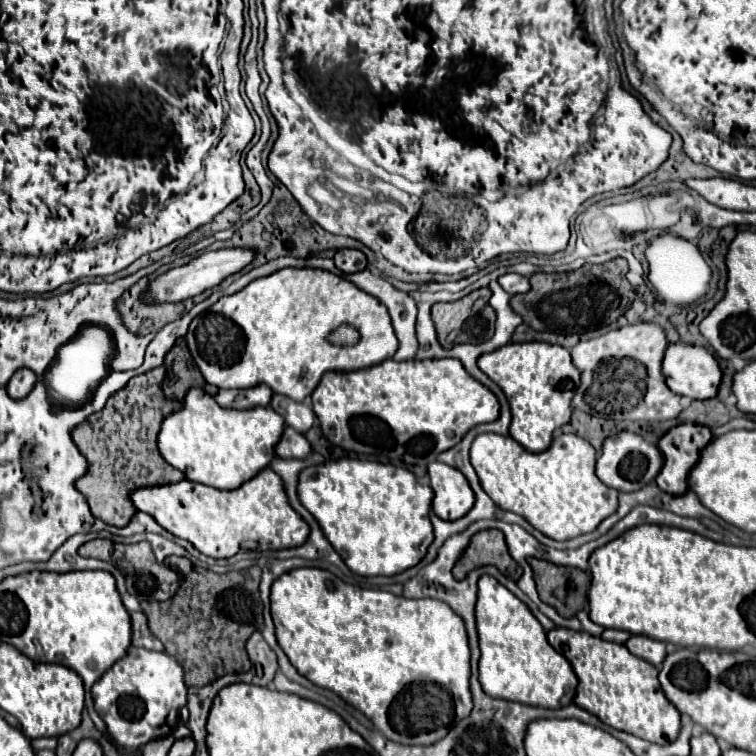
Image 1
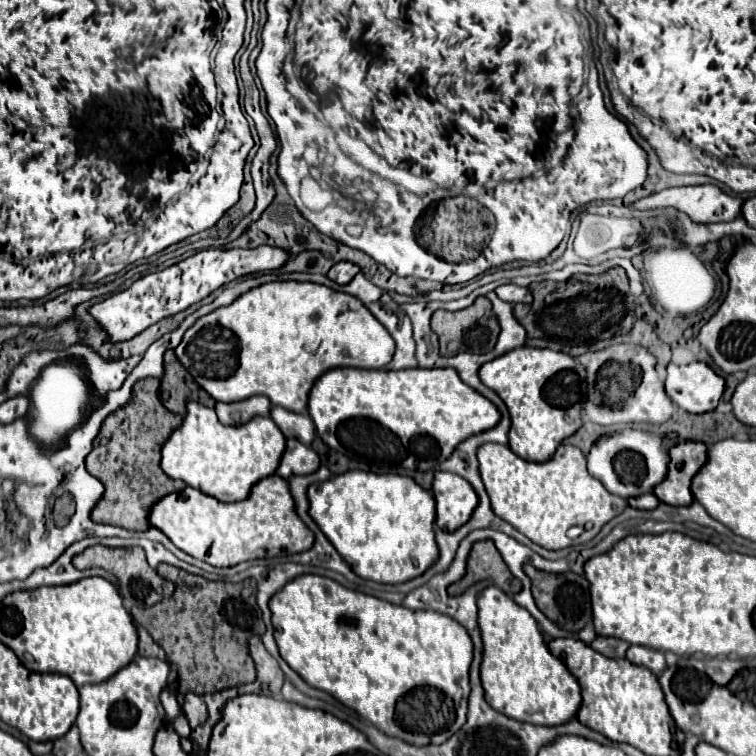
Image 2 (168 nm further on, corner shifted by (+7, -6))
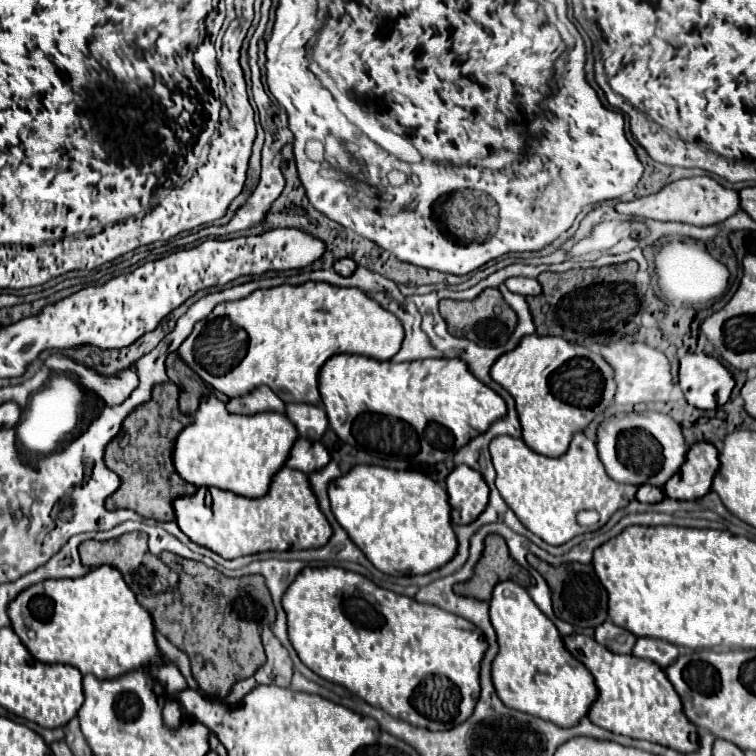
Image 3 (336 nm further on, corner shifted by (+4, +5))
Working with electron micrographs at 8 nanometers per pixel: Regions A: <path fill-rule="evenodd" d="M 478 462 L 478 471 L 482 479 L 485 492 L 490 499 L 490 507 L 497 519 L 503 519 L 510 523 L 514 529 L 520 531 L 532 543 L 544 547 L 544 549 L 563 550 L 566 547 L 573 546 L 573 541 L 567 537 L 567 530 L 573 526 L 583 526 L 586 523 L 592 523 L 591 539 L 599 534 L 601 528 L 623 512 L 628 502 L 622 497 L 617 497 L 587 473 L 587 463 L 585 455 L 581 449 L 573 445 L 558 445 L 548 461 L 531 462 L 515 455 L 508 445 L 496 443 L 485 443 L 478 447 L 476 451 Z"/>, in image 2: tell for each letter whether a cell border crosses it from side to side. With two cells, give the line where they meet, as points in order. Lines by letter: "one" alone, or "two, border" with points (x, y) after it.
A: one

